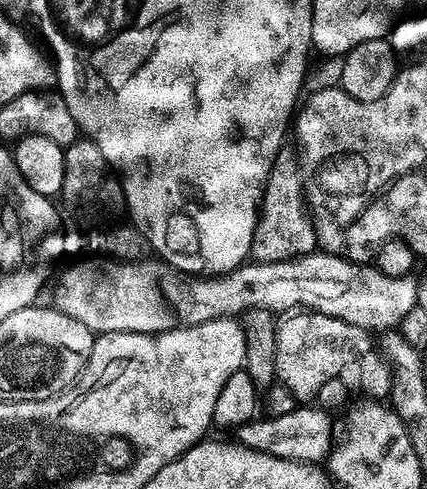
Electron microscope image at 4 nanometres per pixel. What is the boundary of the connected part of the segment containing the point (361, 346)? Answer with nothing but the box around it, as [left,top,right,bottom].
[276,308,374,402]

